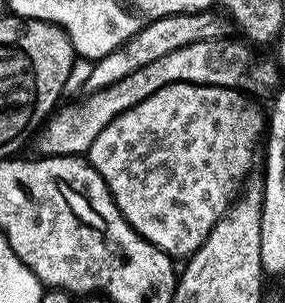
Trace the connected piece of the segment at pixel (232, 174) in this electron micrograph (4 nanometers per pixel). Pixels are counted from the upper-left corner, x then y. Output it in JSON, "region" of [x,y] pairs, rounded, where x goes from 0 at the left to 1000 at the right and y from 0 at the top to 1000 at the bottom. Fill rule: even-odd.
{"region":[[[628,271],[625,277],[596,277],[582,290],[568,290],[554,304],[540,304],[533,323],[498,330],[470,356],[456,356],[442,373],[418,376],[382,416],[358,422],[358,436],[344,436],[344,462],[330,462],[330,475],[305,502],[305,528],[337,564],[344,581],[358,581],[358,594],[372,607],[372,620],[393,637],[393,657],[414,673],[414,686],[428,700],[428,713],[446,726],[474,759],[491,769],[526,805],[540,805],[572,838],[600,845],[607,855],[656,858],[723,792],[723,779],[737,779],[737,766],[765,726],[786,716],[786,703],[800,696],[800,683],[828,663],[846,637],[849,617],[874,597],[870,571],[884,561],[884,545],[902,545],[905,498],[919,482],[919,459],[933,442],[933,376],[909,363],[839,294],[796,297],[775,284],[684,284],[681,277],[653,277]]]}

